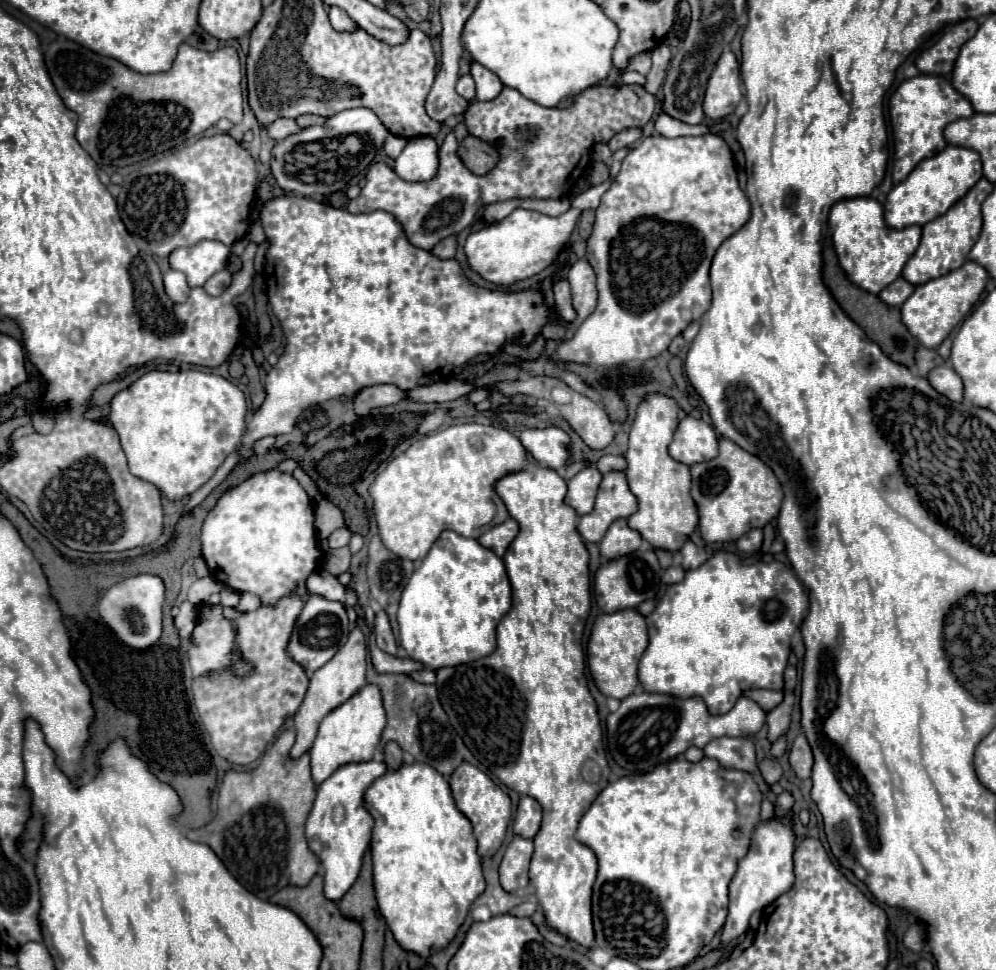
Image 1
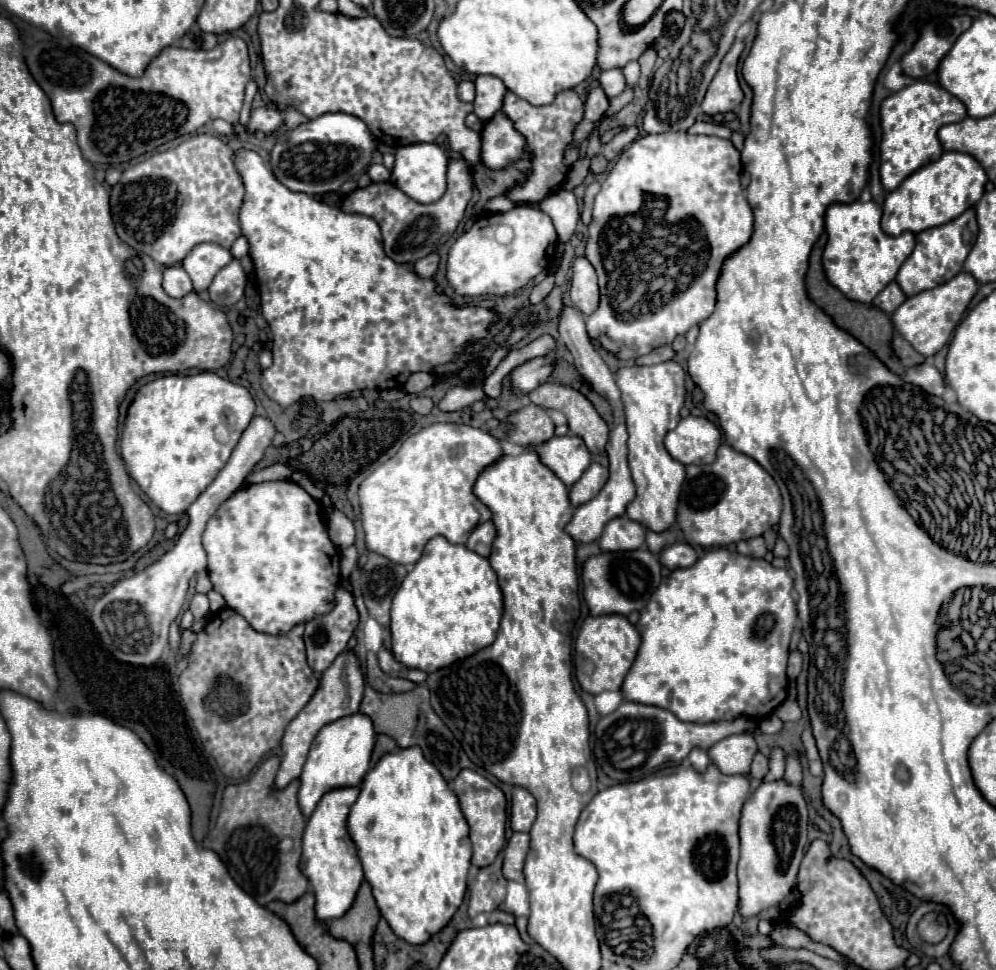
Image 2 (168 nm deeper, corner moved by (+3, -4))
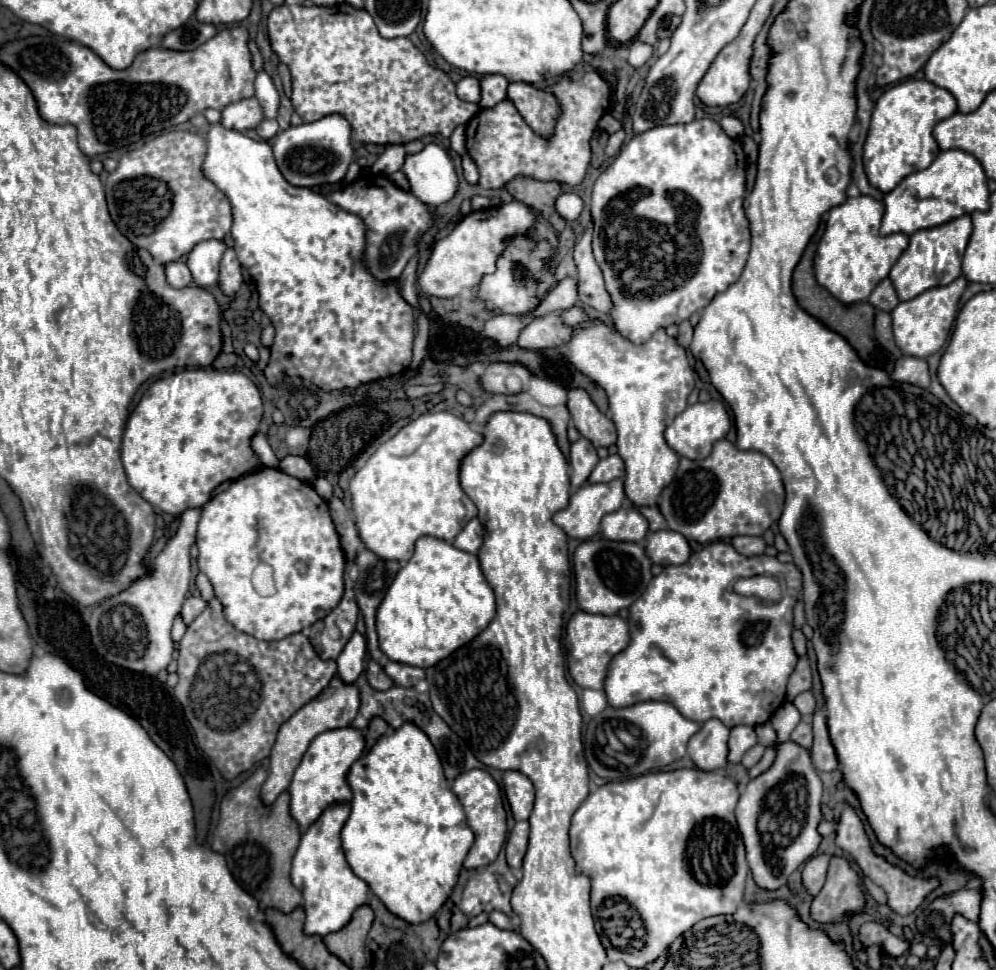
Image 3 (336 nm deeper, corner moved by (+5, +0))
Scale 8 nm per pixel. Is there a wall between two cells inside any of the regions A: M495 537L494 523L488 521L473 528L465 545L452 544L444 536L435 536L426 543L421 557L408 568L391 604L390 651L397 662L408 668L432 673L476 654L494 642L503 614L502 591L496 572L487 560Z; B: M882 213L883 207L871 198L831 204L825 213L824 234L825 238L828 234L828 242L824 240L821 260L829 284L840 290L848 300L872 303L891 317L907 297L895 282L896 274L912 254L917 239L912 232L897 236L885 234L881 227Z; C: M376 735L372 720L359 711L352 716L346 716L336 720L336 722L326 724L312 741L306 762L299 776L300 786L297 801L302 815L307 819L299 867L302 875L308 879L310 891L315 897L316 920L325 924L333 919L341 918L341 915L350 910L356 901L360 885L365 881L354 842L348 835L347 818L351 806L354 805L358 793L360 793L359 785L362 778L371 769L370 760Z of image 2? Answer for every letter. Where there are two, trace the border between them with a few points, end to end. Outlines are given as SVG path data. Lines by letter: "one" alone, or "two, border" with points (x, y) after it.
A: two, border (465, 544), (469, 549), (486, 559)
B: two, border (894, 281), (892, 280), (872, 302)
C: two, border (358, 787), (347, 786), (331, 789), (317, 802), (309, 815), (309, 819)

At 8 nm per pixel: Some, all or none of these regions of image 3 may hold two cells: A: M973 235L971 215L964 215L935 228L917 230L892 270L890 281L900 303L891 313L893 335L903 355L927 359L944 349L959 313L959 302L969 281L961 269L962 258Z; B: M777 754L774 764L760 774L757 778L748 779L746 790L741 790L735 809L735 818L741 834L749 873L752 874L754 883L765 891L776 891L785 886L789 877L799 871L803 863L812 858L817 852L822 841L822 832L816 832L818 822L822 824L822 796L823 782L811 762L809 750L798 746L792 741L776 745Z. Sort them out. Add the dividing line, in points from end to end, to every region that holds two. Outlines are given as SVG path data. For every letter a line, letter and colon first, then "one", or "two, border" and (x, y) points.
A: two, border (962, 275), (943, 285), (929, 287), (910, 299), (901, 301)
B: one

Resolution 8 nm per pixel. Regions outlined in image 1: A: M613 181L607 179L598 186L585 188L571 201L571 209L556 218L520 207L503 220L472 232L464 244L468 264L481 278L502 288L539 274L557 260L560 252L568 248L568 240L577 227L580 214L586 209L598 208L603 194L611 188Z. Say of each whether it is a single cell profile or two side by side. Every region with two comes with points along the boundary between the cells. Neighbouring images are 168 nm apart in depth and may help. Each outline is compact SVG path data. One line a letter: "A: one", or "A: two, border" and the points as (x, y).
A: one

